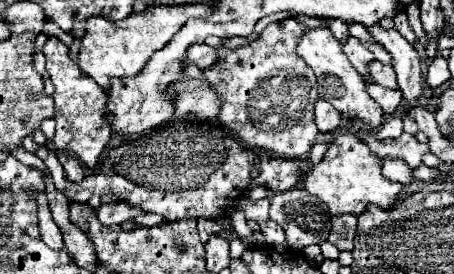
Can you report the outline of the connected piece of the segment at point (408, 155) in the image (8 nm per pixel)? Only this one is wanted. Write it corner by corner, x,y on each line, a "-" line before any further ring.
403,132
397,140
377,140
373,136
367,136
363,142
369,144
371,152
377,156
391,156
391,158
403,158
411,168
417,168
423,164
423,156
429,152
429,144
417,142
415,136

